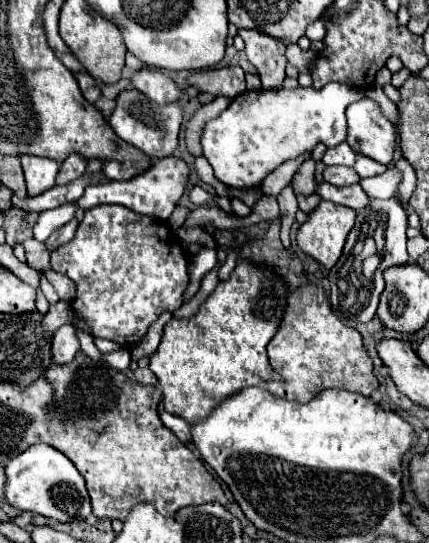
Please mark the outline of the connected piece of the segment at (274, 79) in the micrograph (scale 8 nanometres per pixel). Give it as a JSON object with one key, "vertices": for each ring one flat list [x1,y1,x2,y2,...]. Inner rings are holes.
{"vertices":[[239,30,239,36,245,40,245,54,257,68,262,88,281,88,286,77,285,44,281,40,271,40,271,36,263,36,261,32]]}

